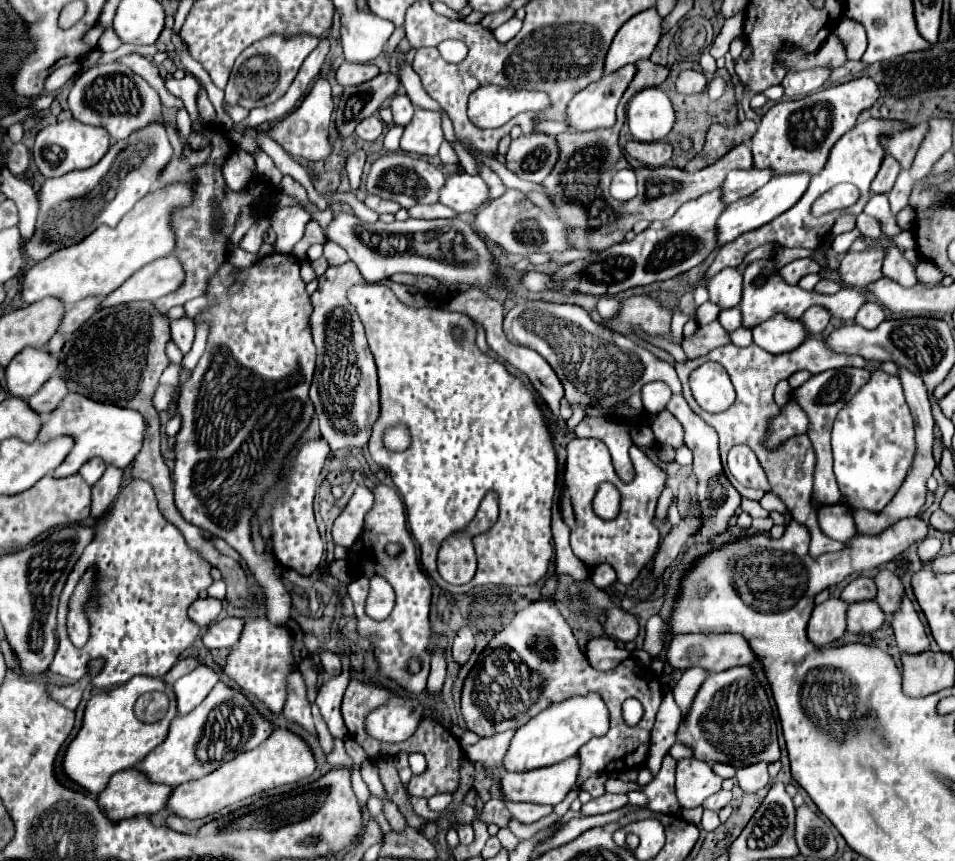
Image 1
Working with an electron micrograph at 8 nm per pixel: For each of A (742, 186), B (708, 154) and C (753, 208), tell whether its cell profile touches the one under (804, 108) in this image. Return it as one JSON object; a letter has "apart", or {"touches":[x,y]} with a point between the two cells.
{"A":{"touches":[765,167]},"B":{"touches":[755,131]},"C":{"touches":[794,172]}}

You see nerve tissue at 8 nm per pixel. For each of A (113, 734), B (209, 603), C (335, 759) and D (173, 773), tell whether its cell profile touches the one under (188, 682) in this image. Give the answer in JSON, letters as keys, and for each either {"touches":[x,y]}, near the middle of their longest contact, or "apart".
{"A":{"touches":[175,699]},"B":"apart","C":"apart","D":{"touches":[200,701]}}

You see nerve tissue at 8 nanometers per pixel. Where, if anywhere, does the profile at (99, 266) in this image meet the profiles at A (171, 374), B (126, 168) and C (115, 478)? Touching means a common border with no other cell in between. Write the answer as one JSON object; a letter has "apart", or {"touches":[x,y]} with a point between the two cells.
{"A":"apart","B":{"touches":[95,228]},"C":"apart"}

